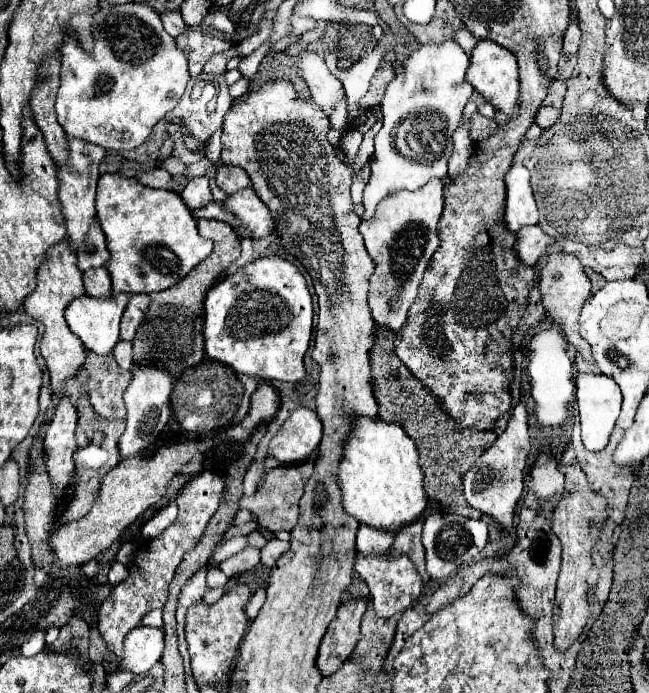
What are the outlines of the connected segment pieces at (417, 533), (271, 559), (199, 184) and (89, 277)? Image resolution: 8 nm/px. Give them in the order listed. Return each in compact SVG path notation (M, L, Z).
M415 521L415 523L403 527L395 535L395 541L393 541L389 553L391 555L407 555L415 563L415 569L421 575L421 579L427 583L429 575L425 571L425 549L421 543L421 529L423 529L423 521Z
M271 539L263 549L261 549L261 563L265 567L273 567L275 561L289 549L289 541L279 541L279 539Z
M205 175L193 177L187 183L187 187L181 191L181 197L189 209L199 209L199 207L207 205L209 201L213 201L211 191L209 191L209 177L205 177Z
M105 267L85 271L83 281L89 297L111 297L111 277Z

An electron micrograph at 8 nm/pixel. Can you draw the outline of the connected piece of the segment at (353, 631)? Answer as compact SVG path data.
M353 599L339 607L335 619L319 645L317 669L323 677L333 675L353 653L359 641L359 625L367 609L367 599Z

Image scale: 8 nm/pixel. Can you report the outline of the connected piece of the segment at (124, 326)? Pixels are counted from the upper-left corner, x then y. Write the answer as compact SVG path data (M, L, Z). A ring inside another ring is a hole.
M129 295L129 303L121 319L121 339L131 341L149 307L149 295Z

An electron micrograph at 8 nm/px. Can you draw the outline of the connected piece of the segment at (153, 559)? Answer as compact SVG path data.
M203 471L199 475L195 475L179 493L177 497L177 507L179 507L179 515L177 521L173 525L169 525L161 535L157 535L155 539L147 541L145 547L141 549L141 553L137 555L137 561L133 561L127 569L129 575L123 583L119 583L109 599L105 599L105 603L99 609L99 633L103 635L107 647L121 657L123 655L123 639L125 635L137 627L141 623L141 619L151 611L151 609L161 609L167 603L167 589L169 583L175 575L177 565L181 563L183 555L193 549L197 545L197 541L201 539L211 515L217 511L219 501L223 497L223 479L221 475L213 473L213 471Z

